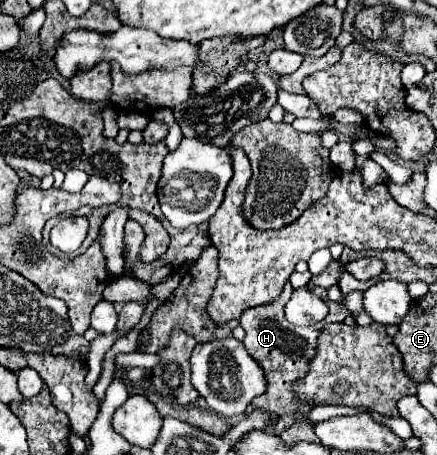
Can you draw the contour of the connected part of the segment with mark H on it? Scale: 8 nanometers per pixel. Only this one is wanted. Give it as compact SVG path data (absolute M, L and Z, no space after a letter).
M288 282L284 286L284 294L280 294L280 300L274 300L270 304L264 306L256 306L256 308L248 308L242 312L240 316L240 326L246 330L246 338L244 338L244 346L248 350L248 354L262 366L264 370L264 378L266 378L266 392L260 398L252 400L252 406L262 408L270 414L276 416L284 416L290 412L308 412L314 404L304 404L304 402L296 402L292 396L292 382L302 378L308 372L308 360L314 354L316 348L316 338L322 332L322 328L326 326L326 322L342 322L350 312L336 302L328 300L328 316L324 322L300 328L294 326L286 320L284 316L284 304L290 300L292 296L292 284Z

